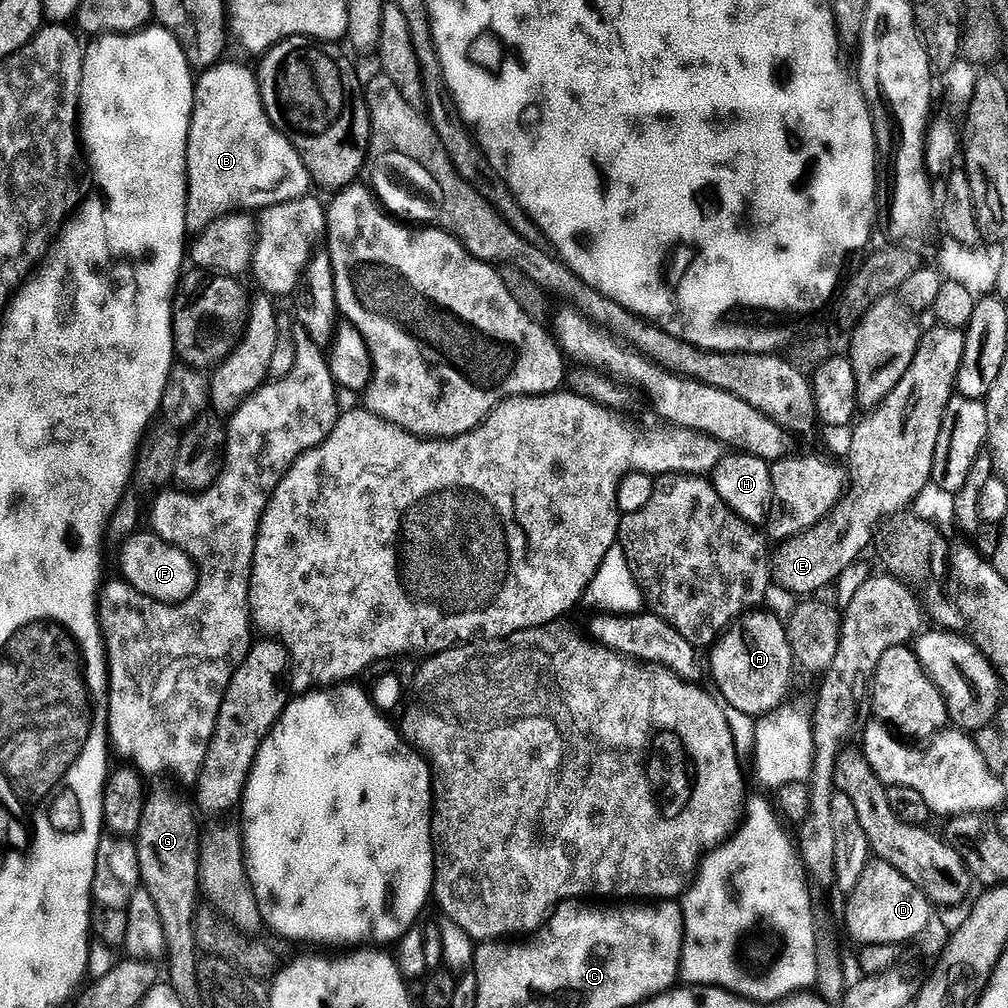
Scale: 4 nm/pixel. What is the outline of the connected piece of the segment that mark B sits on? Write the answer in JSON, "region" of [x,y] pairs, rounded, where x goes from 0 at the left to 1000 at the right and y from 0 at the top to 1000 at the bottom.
{"region":[[[215,63],[202,76],[193,80],[194,106],[187,130],[187,224],[201,228],[218,214],[246,212],[251,208],[272,207],[273,204],[296,197],[311,189],[310,174],[304,169],[296,149],[268,121],[258,96],[258,81],[253,70],[236,63]]]}

